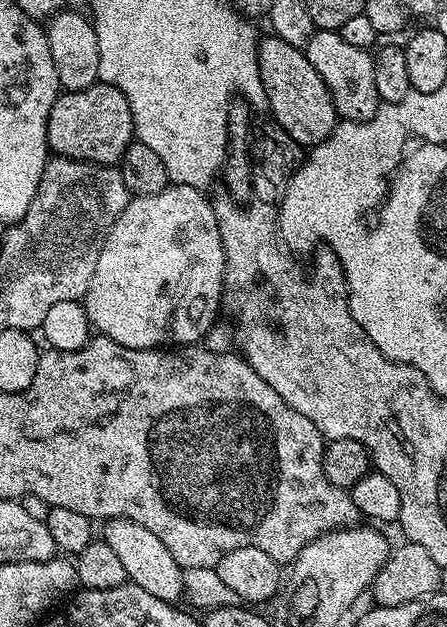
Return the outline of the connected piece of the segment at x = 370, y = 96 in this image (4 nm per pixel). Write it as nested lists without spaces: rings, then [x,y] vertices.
[[[321,29],[309,39],[305,47],[309,63],[321,75],[325,87],[335,104],[335,112],[344,122],[366,123],[377,115],[381,104],[377,95],[377,82],[373,79],[374,56],[361,47],[353,47],[339,32],[333,29]]]

